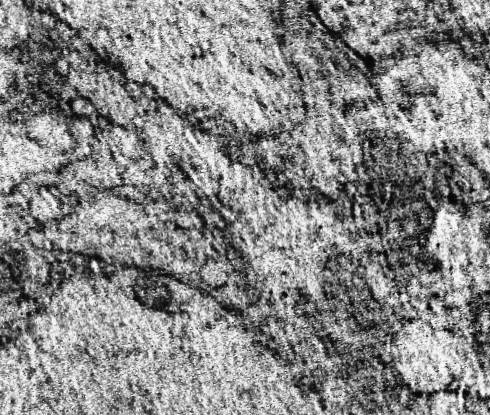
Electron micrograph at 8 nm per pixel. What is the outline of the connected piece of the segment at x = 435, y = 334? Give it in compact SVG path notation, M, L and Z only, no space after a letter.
M412 318L400 324L398 332L392 340L392 356L396 362L396 370L404 384L418 394L432 394L438 390L448 388L448 384L460 376L464 356L456 346L456 340L450 330L438 328L428 320Z

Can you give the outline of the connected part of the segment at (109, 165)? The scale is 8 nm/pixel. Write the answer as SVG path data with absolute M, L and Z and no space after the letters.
M98 134L98 142L92 152L76 162L66 164L56 172L54 186L66 196L82 197L94 190L115 189L122 184L120 166L110 154L110 148L102 134Z

